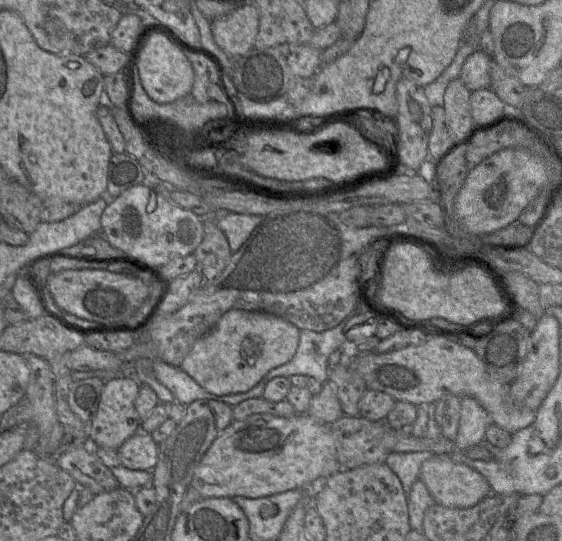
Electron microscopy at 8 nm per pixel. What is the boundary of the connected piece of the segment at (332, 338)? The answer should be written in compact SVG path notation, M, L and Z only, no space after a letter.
M349 314L334 328L323 331L315 332L308 329L300 330L299 345L294 357L286 364L276 367L270 370L264 378L252 389L243 393L228 394L228 395L217 395L217 399L222 399L227 402L231 402L231 407L239 404L240 402L255 398L255 394L258 394L258 398L262 397L265 386L263 386L268 380L272 380L275 377L289 377L292 375L307 375L315 378L322 384L328 382L329 377L329 366L328 358L332 352L338 348L348 347L348 341L344 335L344 327L351 318Z

